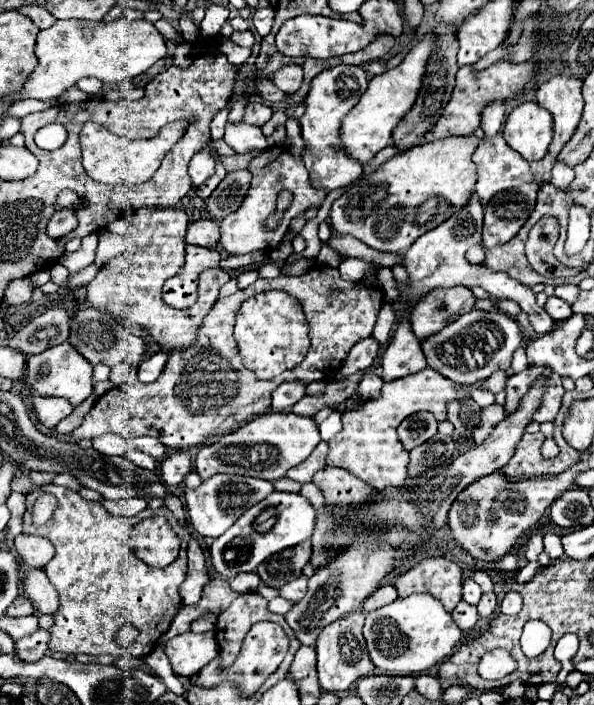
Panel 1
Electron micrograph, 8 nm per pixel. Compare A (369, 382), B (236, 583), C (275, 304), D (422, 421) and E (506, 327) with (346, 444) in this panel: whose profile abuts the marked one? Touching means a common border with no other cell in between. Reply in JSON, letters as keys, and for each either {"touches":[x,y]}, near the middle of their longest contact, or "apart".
{"A":{"touches":[379,394]},"B":"apart","C":"apart","D":{"touches":[408,416]},"E":{"touches":[451,378]}}

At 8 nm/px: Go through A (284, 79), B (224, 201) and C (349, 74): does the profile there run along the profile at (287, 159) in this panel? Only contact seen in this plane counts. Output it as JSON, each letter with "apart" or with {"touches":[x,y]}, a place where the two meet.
{"A":"apart","B":{"touches":[243,197]},"C":{"touches":[309,177]}}

